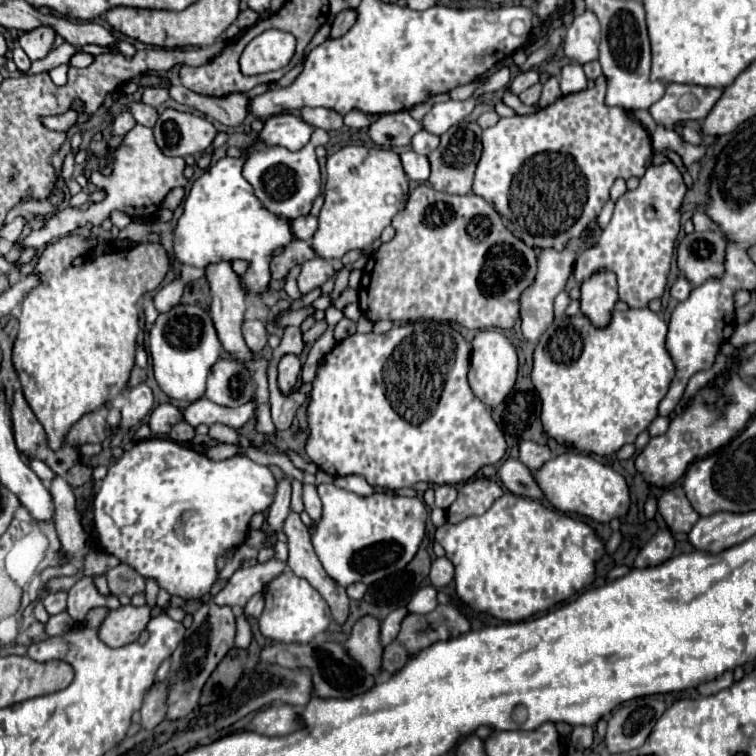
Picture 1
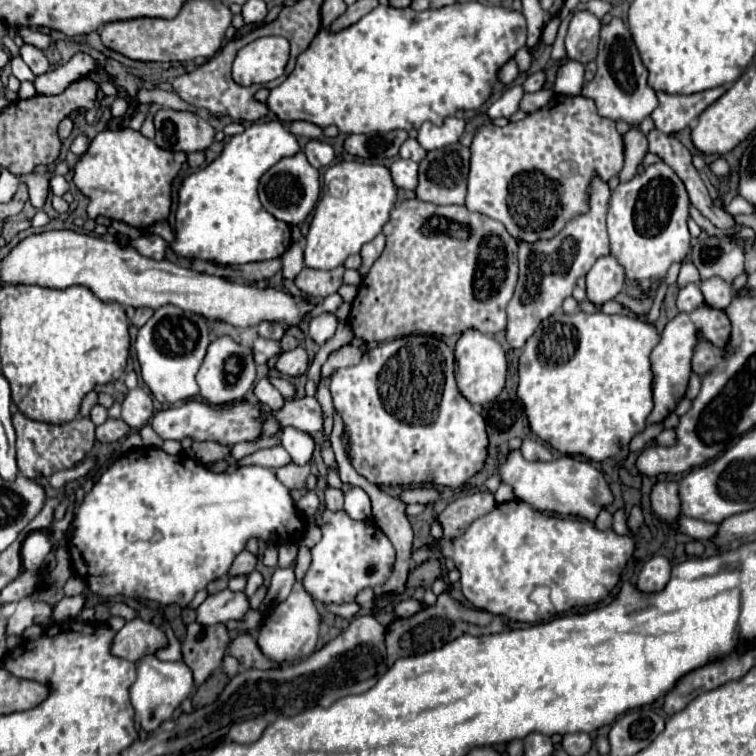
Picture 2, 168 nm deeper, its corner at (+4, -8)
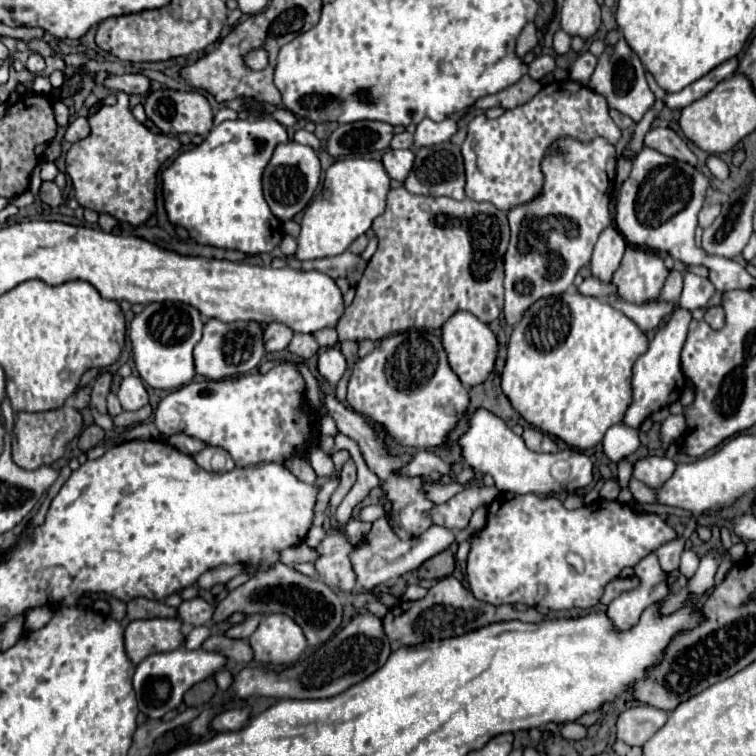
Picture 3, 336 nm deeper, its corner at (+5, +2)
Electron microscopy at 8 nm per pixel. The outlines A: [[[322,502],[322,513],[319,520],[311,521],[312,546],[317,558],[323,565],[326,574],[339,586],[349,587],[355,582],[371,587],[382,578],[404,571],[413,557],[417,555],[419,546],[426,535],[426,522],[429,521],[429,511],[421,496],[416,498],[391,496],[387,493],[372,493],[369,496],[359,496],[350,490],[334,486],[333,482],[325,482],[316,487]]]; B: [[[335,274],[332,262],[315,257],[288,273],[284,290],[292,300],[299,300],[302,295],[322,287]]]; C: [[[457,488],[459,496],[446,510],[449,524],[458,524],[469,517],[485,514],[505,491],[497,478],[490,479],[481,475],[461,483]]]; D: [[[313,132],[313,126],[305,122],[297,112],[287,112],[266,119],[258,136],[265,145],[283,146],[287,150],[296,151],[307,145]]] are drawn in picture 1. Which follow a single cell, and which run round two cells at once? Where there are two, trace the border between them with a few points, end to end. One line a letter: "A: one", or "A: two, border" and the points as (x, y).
A: one
B: two, border (298, 269), (295, 280), (302, 294)
C: one
D: one

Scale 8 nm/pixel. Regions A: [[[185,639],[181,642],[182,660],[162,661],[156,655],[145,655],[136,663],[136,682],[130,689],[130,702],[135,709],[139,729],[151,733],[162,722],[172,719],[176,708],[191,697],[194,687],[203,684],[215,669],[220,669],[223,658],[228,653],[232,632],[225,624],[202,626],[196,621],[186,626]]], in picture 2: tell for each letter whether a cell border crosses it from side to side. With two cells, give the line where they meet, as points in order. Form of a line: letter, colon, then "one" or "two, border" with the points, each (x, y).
A: two, border (182, 660), (192, 671), (194, 686)

